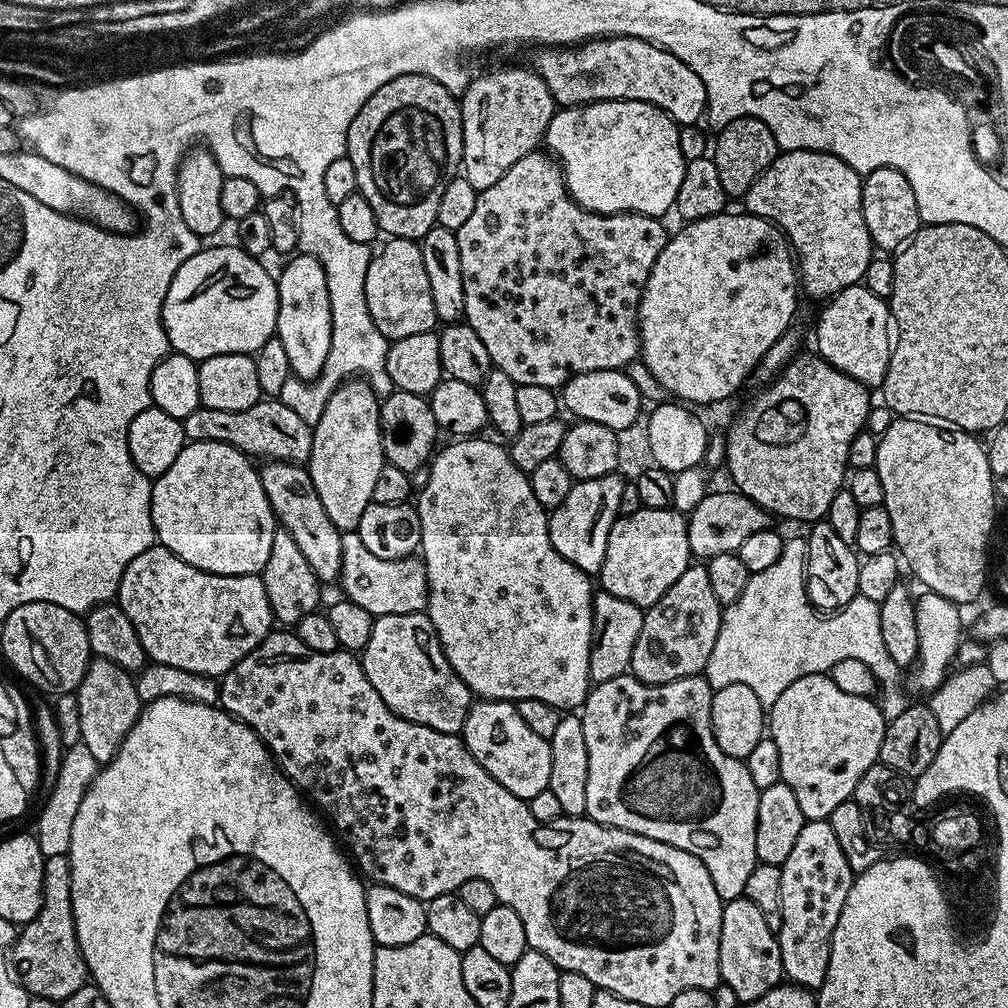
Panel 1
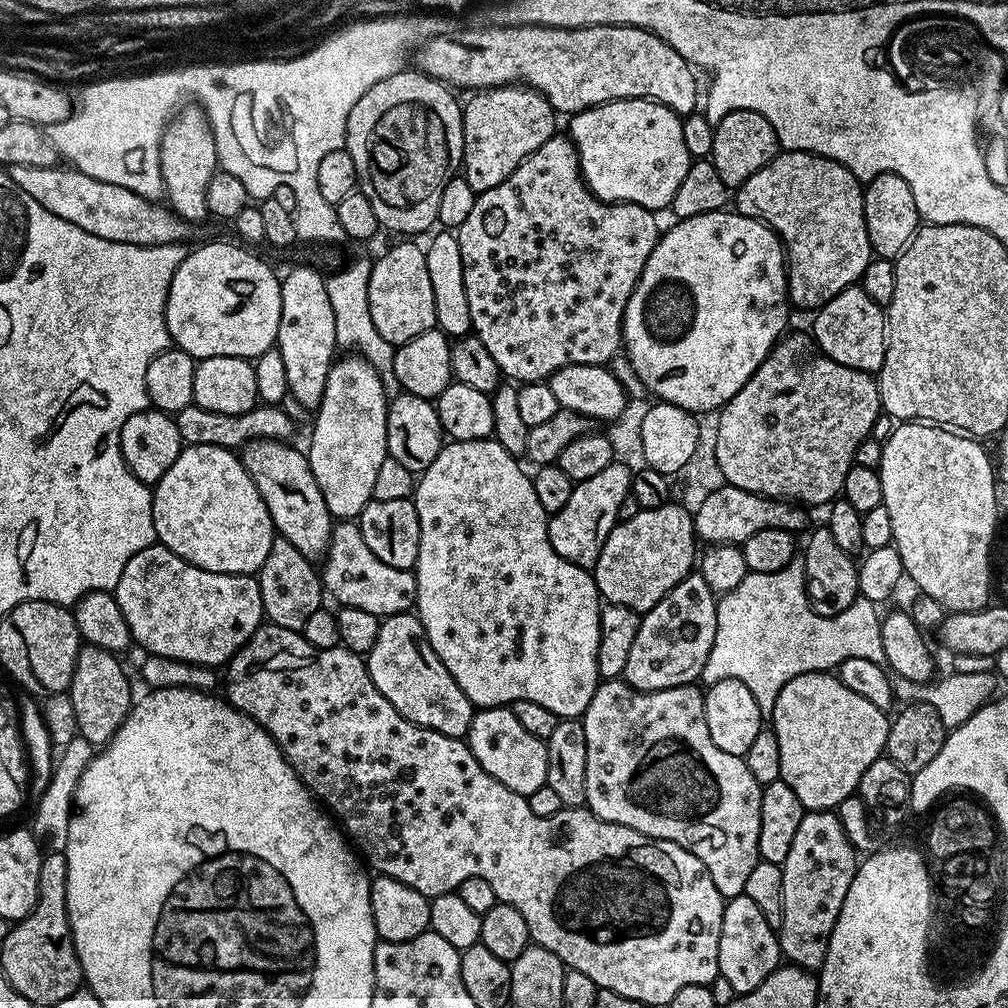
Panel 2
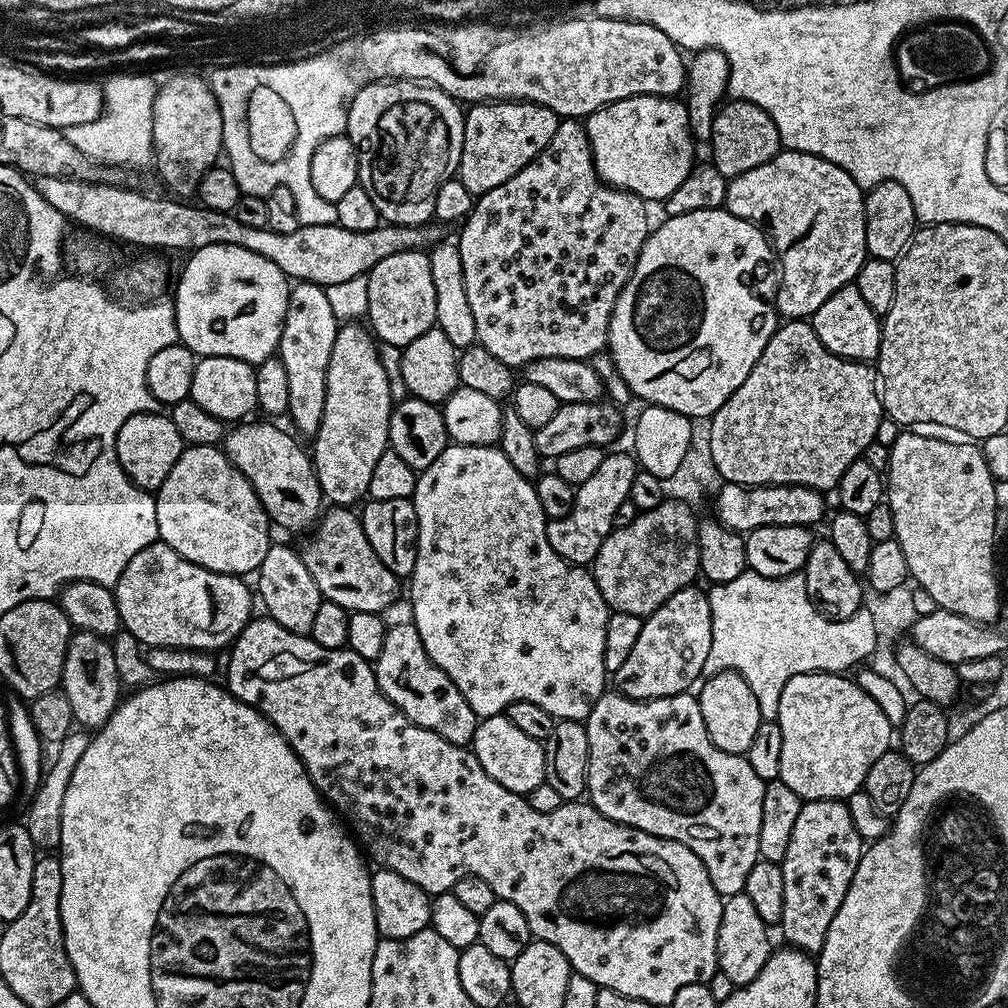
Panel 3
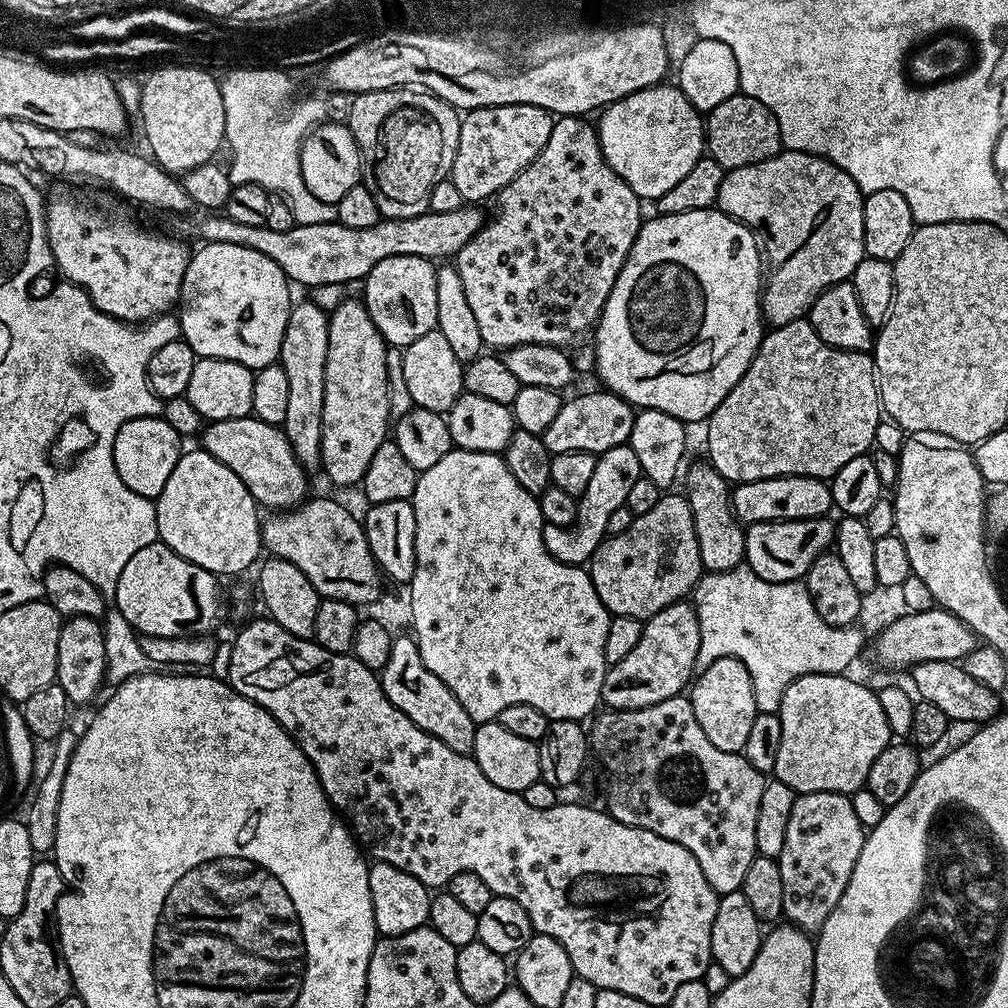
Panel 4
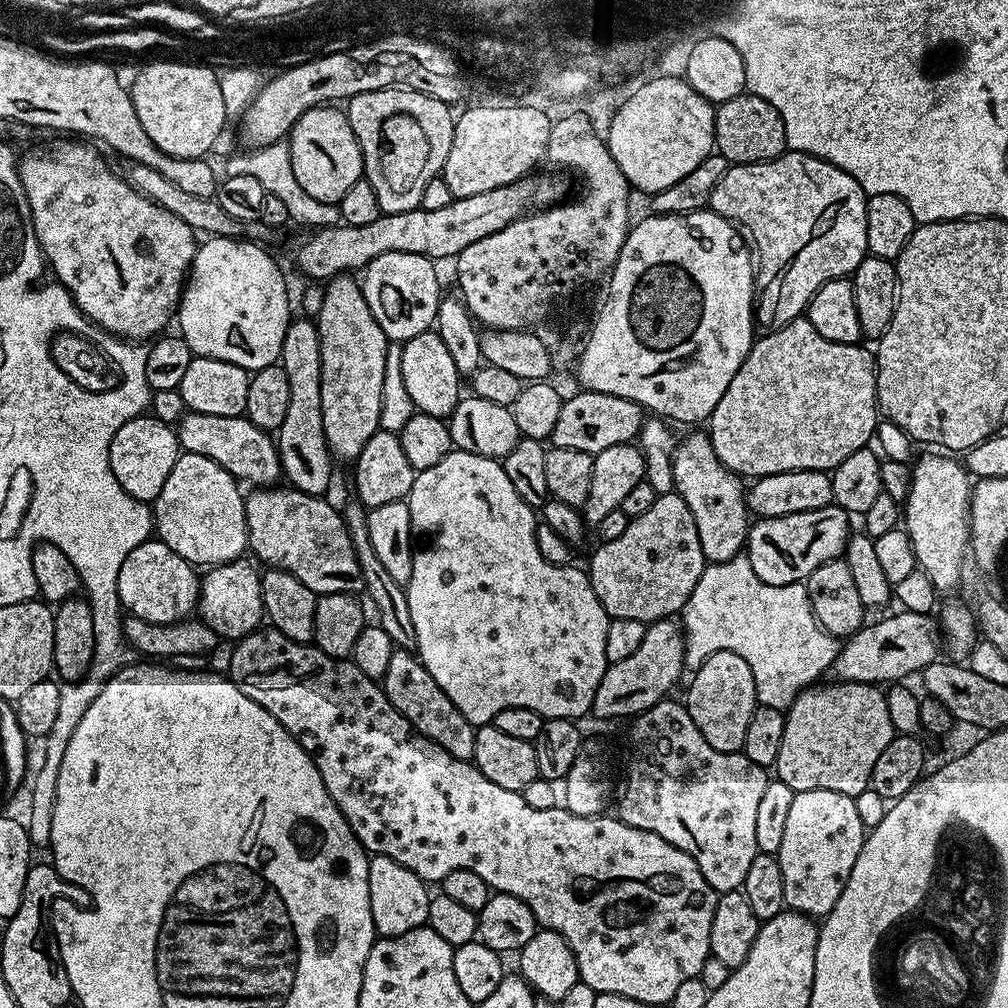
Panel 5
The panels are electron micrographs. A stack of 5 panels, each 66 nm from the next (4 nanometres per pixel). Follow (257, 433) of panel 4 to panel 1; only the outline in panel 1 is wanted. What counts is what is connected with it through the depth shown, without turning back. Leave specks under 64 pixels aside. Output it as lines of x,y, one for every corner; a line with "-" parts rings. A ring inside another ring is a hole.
273,460
265,465
265,468
259,469
260,478
279,527
288,532
290,538
294,538
298,550
302,550
310,570
314,570
321,585
335,585
342,570
342,533
334,526
334,522
330,522
330,516
323,509
307,467
281,460

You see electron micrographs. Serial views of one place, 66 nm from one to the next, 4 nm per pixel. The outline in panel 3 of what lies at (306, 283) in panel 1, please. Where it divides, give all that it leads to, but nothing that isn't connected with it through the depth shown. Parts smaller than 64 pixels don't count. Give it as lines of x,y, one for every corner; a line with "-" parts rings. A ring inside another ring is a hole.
303,282
291,285
278,358
282,366
286,366
286,378
290,385
287,419
292,419
291,427
297,433
305,432
308,438
315,437
326,410
326,374
330,366
330,350
334,350
337,327
336,315
334,310
330,310
330,300
326,298
321,285

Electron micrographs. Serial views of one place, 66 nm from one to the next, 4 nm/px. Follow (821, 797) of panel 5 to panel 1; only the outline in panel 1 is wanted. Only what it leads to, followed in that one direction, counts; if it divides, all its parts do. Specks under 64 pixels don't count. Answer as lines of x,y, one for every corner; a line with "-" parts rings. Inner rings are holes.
827,820
804,823
782,870
782,926
778,933
785,977
799,988
818,990
830,966
834,926
850,894
854,873

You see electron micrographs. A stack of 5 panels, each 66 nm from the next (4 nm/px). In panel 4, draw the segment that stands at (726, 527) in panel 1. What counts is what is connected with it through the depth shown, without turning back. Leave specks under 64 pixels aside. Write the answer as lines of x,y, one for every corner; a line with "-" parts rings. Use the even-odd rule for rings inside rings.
783,476
782,478
762,478
758,482
746,482
745,484
737,484
731,489
732,494
732,512
736,515
736,519
741,524
747,526
750,524
769,524
775,520
813,520
819,516
827,517
828,511
833,511
832,490
829,481
819,480
818,478
810,478
809,476

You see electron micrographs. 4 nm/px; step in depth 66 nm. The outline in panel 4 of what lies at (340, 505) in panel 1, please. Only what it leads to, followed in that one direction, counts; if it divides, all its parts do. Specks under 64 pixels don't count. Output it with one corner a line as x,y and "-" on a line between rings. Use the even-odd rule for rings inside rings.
345,298
328,317
326,390
322,406
322,454
320,462
336,484
359,485
378,446
390,432
388,371
389,345
374,326
363,299

